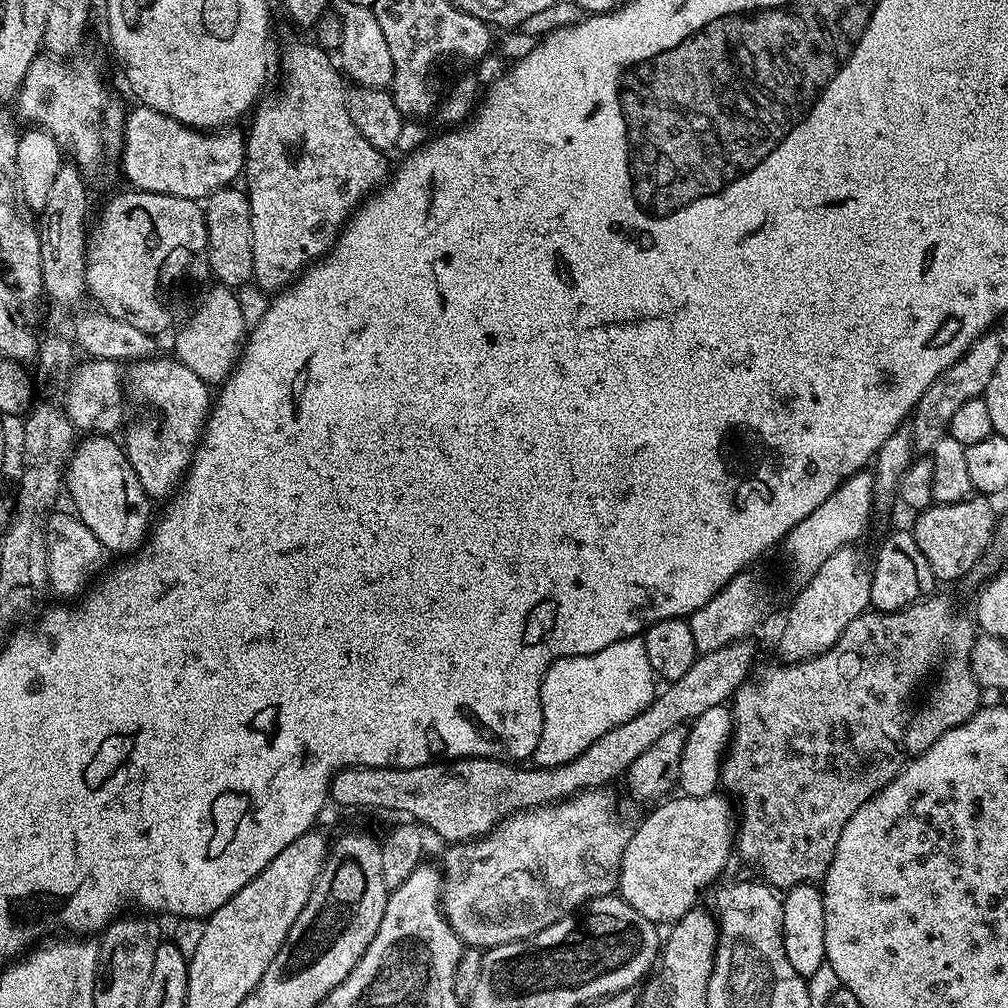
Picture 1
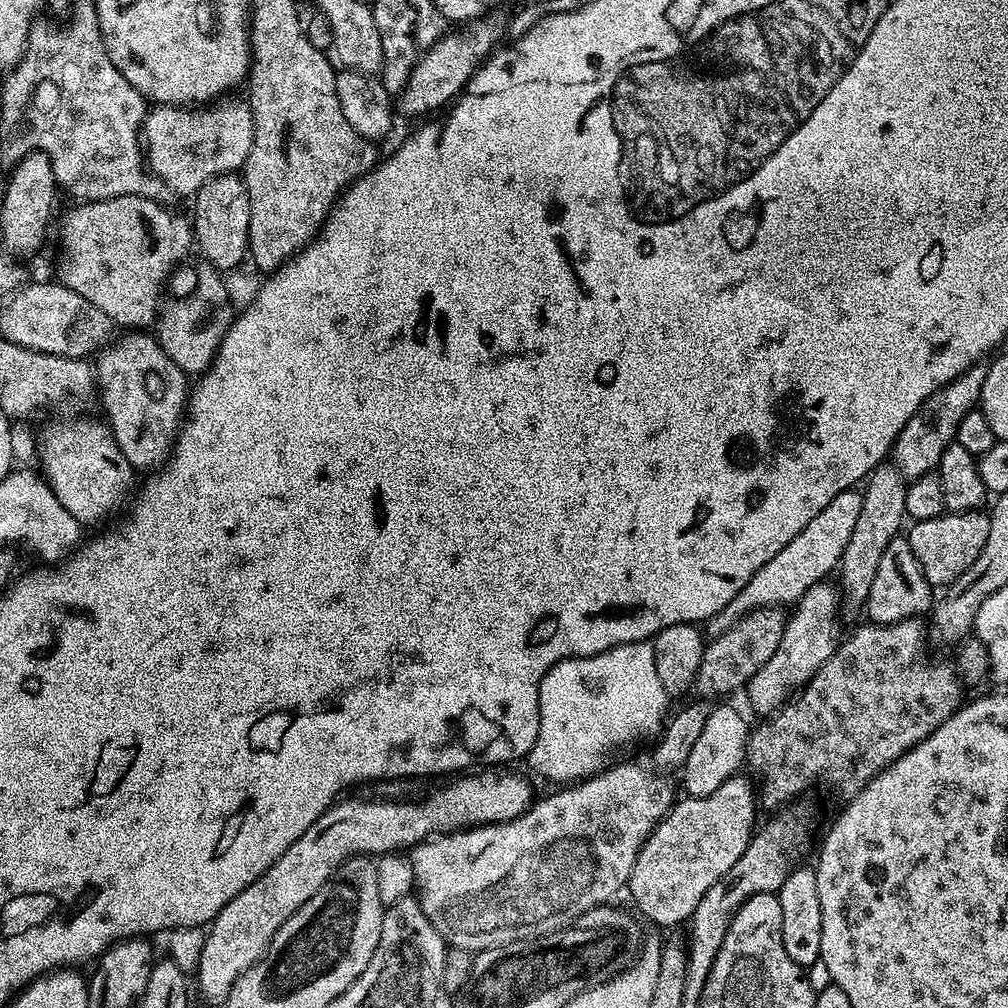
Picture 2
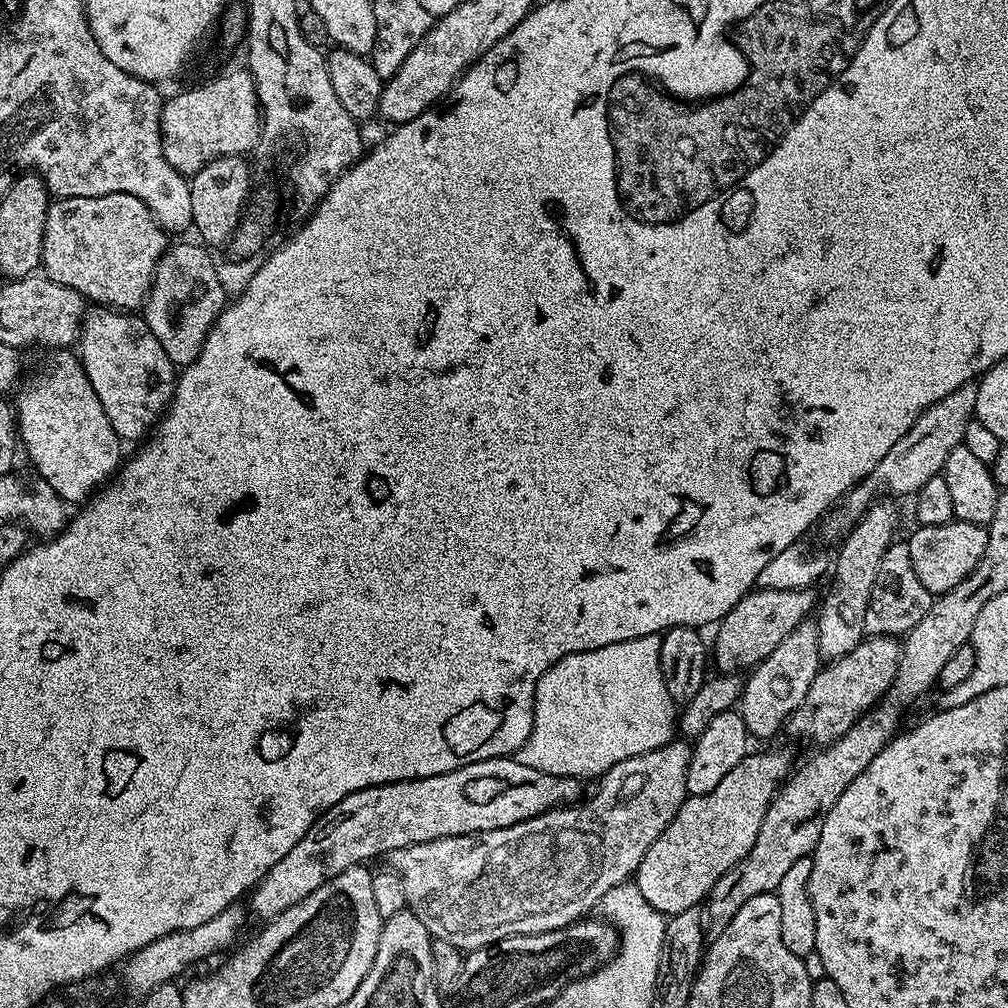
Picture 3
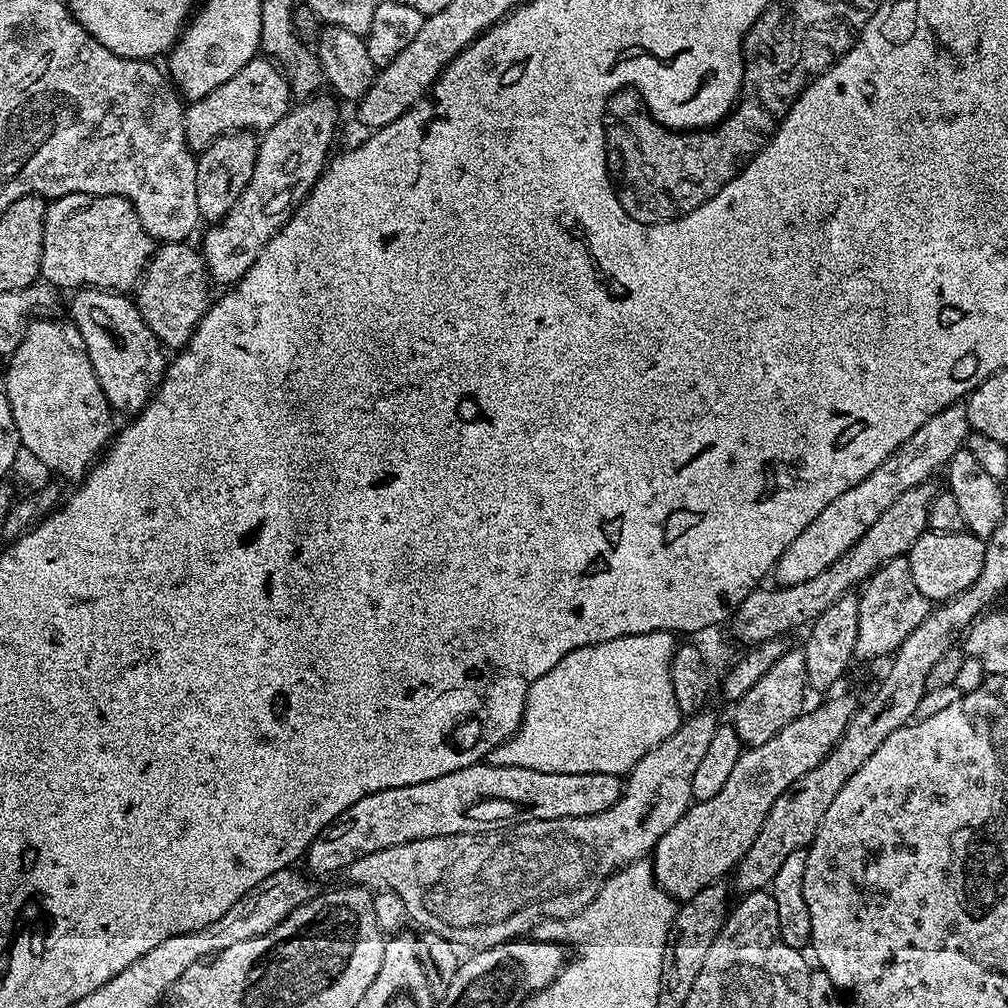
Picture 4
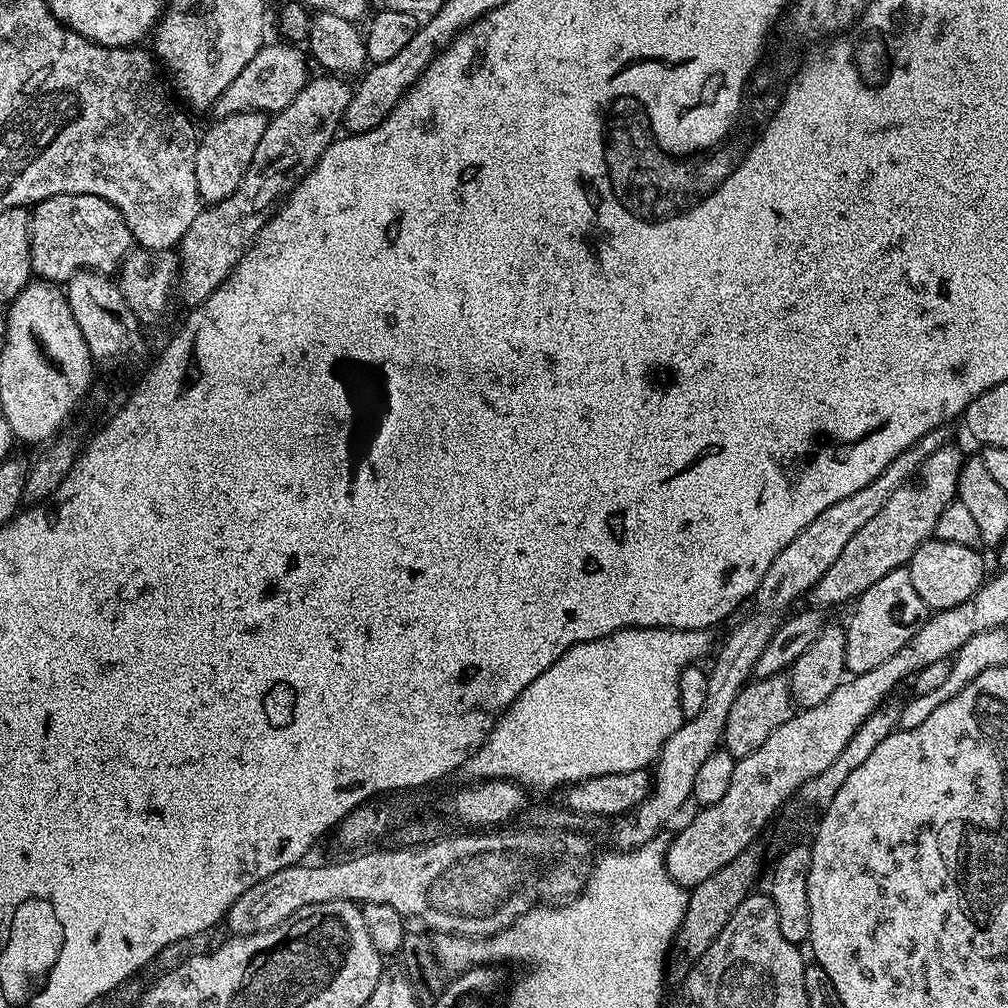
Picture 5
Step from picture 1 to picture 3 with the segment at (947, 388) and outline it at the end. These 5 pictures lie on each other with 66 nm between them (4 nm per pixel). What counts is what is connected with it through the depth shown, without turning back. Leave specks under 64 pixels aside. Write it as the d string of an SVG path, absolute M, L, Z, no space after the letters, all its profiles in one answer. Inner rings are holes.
M973 383L964 384L958 390L954 390L953 394L942 398L942 401L934 402L934 406L925 410L918 422L914 422L914 426L910 426L910 430L906 430L906 434L902 434L902 438L898 438L894 446L890 446L886 458L882 458L882 462L878 462L878 466L870 470L868 477L850 489L840 506L844 508L837 507L827 517L829 530L843 533L859 520L860 515L877 498L901 498L900 496L908 495L911 497L920 492L922 486L930 482L930 478L941 475L946 466L946 458L950 458L950 450L964 443L966 428L974 421L976 415L976 404L977 392Z

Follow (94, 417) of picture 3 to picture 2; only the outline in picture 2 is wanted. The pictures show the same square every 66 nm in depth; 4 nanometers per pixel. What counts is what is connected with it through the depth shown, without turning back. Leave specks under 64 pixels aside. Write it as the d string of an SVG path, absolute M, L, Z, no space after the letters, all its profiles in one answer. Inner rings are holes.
M103 419L68 420L65 424L46 425L40 432L38 468L54 490L58 502L74 514L81 526L98 523L115 508L123 509L133 491L132 464L126 462L122 450L118 450L118 442Z

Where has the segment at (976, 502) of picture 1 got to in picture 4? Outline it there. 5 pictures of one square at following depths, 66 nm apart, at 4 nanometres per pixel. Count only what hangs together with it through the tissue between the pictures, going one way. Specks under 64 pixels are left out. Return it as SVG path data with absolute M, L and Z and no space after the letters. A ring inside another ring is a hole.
M967 530L954 534L927 531L914 542L907 555L910 562L910 578L921 594L930 602L947 602L962 594L982 574L982 562L986 562L986 541Z

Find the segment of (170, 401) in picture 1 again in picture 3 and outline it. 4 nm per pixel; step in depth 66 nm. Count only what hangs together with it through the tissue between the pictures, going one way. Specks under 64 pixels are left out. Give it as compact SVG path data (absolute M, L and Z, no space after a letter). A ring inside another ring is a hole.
M103 306L89 307L82 321L78 359L83 364L84 373L90 378L90 386L94 386L94 394L98 394L98 402L102 402L106 418L110 418L110 426L114 426L116 435L124 442L143 441L164 415L178 375L143 315Z

